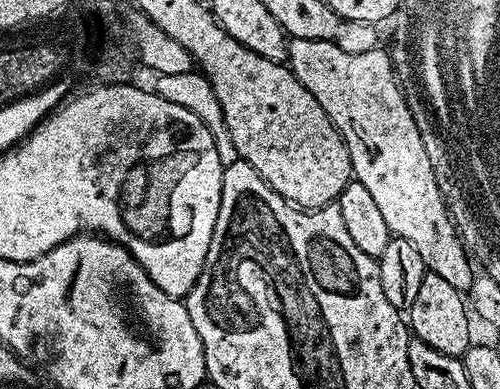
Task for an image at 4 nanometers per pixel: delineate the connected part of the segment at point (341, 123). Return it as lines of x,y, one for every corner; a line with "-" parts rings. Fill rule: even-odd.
291,39
288,44
288,67
294,77
310,91
312,98
316,98
326,117
342,135
350,155
353,179
368,186
372,198
376,198
376,206
380,206
380,212
384,214
384,222
388,222
391,233
397,239
412,242
412,246
420,250
420,258
424,258
429,271
440,274
440,278
451,283
457,292
469,293
476,269
470,265
468,249
455,227
445,198
440,194
440,186
432,170
432,152
426,149
426,144
422,141
425,140
424,134
413,122
414,114
410,112
408,97
402,93
403,85
395,75
389,51
376,47
367,53
349,53
333,40

